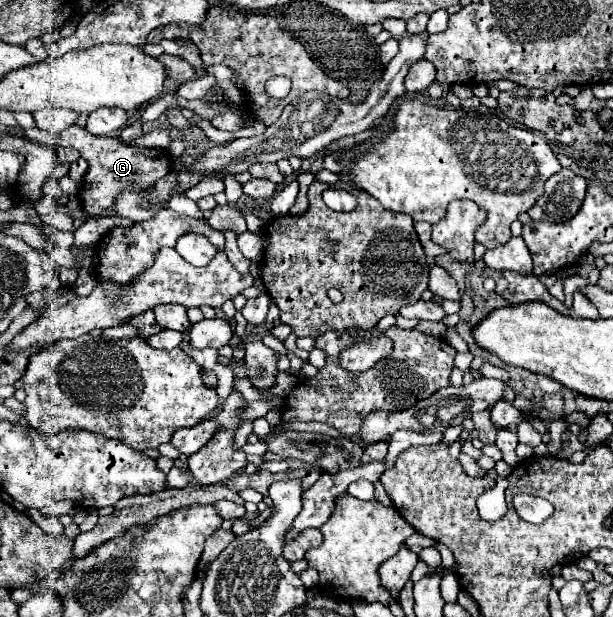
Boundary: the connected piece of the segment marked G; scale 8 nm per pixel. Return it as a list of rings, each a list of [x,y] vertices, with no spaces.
[[[70,125],[68,129],[64,129],[64,133],[58,133],[58,135],[44,133],[40,127],[26,129],[24,133],[34,143],[44,143],[50,147],[62,145],[62,147],[72,147],[72,149],[80,151],[80,157],[88,161],[88,171],[84,175],[78,197],[80,197],[82,209],[86,209],[86,213],[90,213],[90,215],[100,215],[102,209],[112,207],[114,197],[124,189],[146,189],[156,179],[164,177],[166,169],[172,165],[172,159],[170,159],[170,155],[166,155],[164,149],[138,149],[132,145],[120,145],[118,139],[96,137],[80,125]]]

